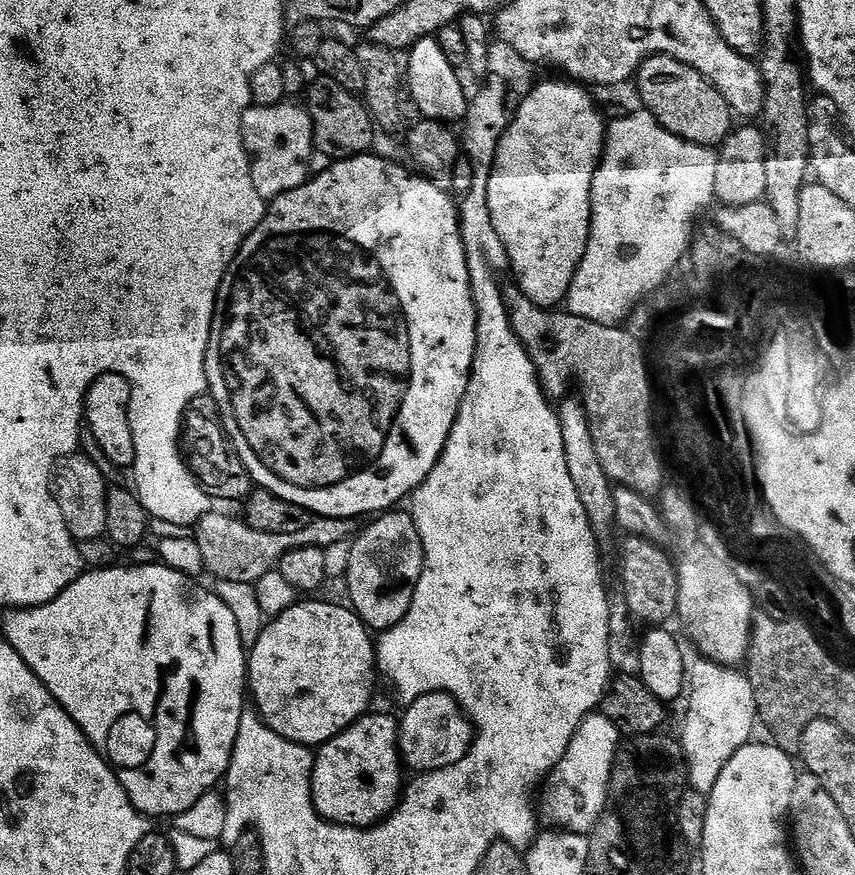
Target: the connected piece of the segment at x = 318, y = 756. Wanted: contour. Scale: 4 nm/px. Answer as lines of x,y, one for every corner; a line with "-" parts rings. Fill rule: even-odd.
365,714
356,720
345,732
339,732
333,740
326,741
319,745
314,756
312,766
312,801
316,807
316,812
321,820
329,820
331,824
345,824
347,828
371,828
386,819
391,814
396,805
399,804
402,795
402,783
400,784
400,770
402,771
402,761
399,748
398,720
394,716
372,716

